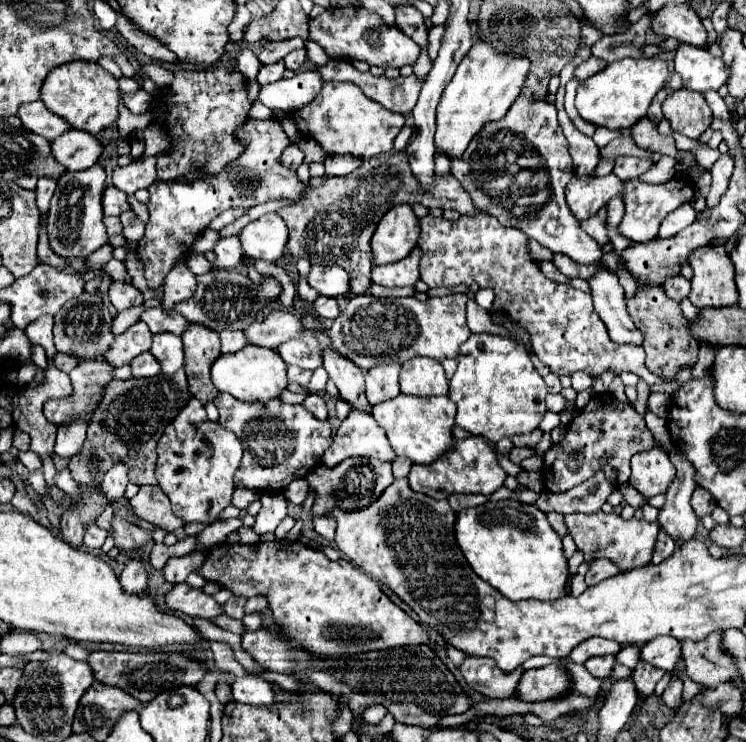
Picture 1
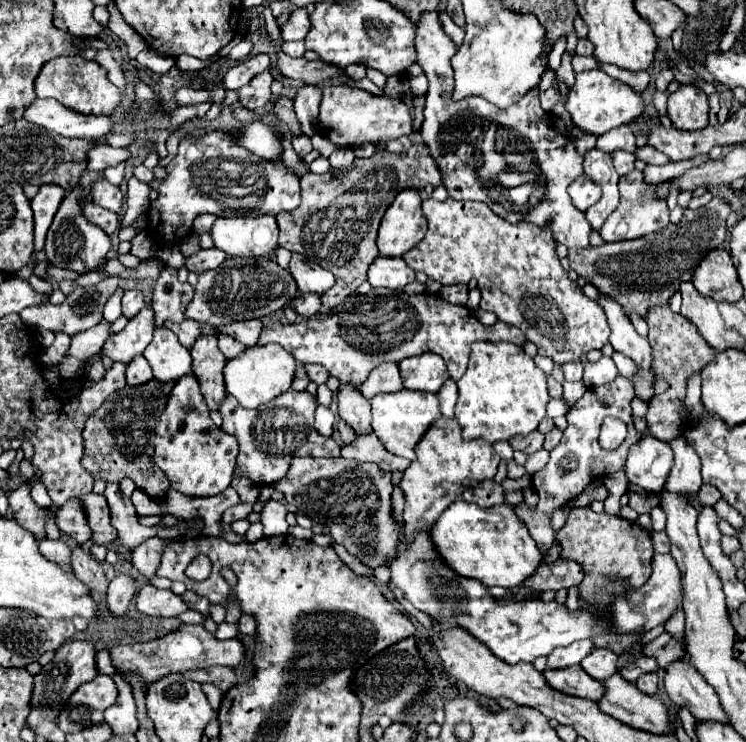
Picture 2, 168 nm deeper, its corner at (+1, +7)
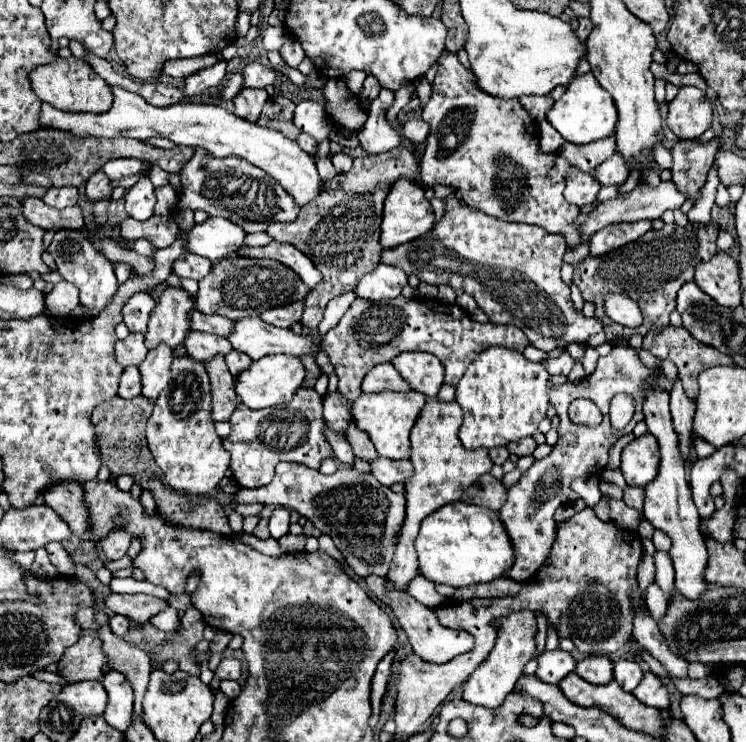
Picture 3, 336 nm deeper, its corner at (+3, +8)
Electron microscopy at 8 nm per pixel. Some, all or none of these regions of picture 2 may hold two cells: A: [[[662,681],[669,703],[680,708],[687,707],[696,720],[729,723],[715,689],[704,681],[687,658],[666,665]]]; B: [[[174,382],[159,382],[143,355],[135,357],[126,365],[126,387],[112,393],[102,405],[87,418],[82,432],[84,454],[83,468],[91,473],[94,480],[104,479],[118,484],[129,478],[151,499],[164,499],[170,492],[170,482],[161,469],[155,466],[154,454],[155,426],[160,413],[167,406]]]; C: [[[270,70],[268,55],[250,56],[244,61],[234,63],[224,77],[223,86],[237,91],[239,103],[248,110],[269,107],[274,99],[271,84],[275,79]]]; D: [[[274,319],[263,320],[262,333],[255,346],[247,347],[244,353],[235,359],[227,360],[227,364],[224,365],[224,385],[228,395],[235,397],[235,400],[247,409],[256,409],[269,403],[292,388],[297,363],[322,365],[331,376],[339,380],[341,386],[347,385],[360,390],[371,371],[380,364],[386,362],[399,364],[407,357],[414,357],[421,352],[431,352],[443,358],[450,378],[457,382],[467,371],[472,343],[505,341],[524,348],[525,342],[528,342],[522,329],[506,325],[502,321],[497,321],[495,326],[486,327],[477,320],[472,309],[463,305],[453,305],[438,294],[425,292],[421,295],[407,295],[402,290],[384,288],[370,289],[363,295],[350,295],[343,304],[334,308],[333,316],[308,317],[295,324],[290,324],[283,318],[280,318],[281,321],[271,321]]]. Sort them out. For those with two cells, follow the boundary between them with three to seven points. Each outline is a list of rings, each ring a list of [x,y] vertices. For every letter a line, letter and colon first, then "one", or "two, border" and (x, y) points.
A: one
B: two, border (153, 378), (136, 386), (126, 385)
C: two, border (269, 70), (263, 70), (258, 75), (253, 76), (237, 91)
D: two, border (256, 344), (280, 344), (294, 358), (296, 363)

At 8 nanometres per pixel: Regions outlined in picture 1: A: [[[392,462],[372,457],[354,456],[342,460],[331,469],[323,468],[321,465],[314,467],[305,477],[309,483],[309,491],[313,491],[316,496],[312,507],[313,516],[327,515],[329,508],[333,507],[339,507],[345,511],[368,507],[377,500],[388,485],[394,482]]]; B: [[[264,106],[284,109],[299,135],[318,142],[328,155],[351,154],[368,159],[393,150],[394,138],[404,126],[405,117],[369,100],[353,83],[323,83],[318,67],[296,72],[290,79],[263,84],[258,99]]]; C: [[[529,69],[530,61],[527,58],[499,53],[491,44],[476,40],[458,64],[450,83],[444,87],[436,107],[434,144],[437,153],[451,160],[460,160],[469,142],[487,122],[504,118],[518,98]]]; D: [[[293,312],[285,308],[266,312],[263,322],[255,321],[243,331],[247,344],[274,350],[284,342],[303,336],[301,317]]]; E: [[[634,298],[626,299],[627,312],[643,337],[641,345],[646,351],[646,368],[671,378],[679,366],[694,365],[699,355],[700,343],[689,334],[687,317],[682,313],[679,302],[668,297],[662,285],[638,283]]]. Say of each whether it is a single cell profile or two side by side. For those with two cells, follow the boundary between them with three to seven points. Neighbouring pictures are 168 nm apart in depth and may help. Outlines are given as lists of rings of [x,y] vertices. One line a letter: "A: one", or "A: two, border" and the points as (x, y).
A: one
B: two, border (323, 83), (313, 99), (288, 113)
C: one
D: one
E: one

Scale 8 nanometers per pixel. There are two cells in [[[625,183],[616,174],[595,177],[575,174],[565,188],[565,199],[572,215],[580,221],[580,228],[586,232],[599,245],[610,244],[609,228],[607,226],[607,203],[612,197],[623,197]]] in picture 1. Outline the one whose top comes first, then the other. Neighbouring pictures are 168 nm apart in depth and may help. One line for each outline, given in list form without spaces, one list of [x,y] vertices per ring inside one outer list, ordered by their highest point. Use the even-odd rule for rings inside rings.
[[[575,174],[565,188],[565,199],[579,221],[595,216],[612,197],[623,197],[625,183],[616,174],[595,177]]]
[[[607,207],[600,208],[595,216],[580,221],[580,228],[586,232],[599,245],[610,244],[609,228],[606,219]]]

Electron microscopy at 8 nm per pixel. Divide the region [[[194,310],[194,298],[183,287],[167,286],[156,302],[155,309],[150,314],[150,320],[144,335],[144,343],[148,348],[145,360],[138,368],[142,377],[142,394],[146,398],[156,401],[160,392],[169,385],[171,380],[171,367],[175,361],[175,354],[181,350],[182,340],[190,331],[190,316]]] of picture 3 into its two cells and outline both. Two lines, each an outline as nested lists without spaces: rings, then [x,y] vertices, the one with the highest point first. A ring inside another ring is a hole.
[[[167,286],[150,314],[144,335],[146,348],[167,344],[175,352],[181,350],[182,340],[190,331],[190,316],[194,298],[183,287]]]
[[[159,343],[155,348],[148,349],[145,360],[142,360],[141,365],[138,366],[143,383],[143,396],[156,401],[160,392],[169,385],[175,354],[176,352],[164,343]]]

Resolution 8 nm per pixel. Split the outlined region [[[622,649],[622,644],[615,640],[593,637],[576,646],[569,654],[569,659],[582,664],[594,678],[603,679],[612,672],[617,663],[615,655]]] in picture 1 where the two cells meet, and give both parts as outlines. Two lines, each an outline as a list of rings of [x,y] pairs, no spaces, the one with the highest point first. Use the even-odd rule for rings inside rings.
[[[593,637],[576,646],[569,654],[569,659],[573,663],[584,665],[584,662],[592,656],[617,655],[622,649],[622,644],[615,642],[615,640]]]
[[[615,655],[592,656],[584,662],[584,667],[588,670],[589,675],[596,679],[603,679],[612,672],[612,668],[617,663]]]

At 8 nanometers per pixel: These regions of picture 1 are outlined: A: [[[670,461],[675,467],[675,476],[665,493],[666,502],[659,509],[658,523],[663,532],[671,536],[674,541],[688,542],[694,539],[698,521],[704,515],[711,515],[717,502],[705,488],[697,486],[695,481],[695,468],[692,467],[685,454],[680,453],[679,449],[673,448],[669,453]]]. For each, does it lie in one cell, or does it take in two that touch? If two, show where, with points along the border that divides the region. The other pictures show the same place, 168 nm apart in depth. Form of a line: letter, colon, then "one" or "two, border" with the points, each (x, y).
A: two, border (697, 486), (691, 493), (690, 504), (699, 518)

